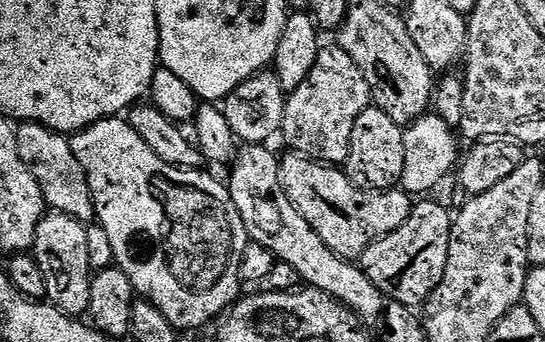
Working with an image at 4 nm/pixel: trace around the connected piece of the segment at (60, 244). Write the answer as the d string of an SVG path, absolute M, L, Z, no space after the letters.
M44 213L41 224L37 228L33 257L41 268L41 272L45 272L46 301L54 304L69 318L78 319L86 315L93 277L89 264L87 226L76 218L70 218L64 214Z

